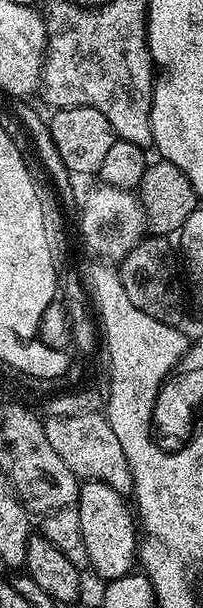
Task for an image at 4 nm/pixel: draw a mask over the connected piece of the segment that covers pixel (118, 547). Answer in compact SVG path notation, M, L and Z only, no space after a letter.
M87 481L79 488L77 506L81 517L81 537L85 537L87 562L90 570L95 570L103 581L132 574L137 563L137 519L129 503L127 508L127 503L128 500L117 493L117 489L104 483Z

